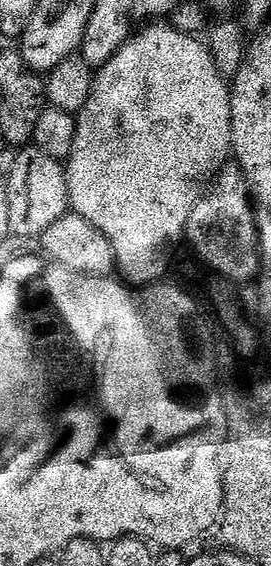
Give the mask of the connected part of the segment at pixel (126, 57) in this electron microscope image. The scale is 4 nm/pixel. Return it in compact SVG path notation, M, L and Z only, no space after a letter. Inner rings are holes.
M162 24L137 31L110 63L97 71L88 104L77 115L76 144L64 166L69 209L108 236L112 252L116 252L117 273L134 288L165 279L174 245L183 241L192 208L232 154L227 79L216 72L209 50L197 37L182 34L170 24L158 25Z

